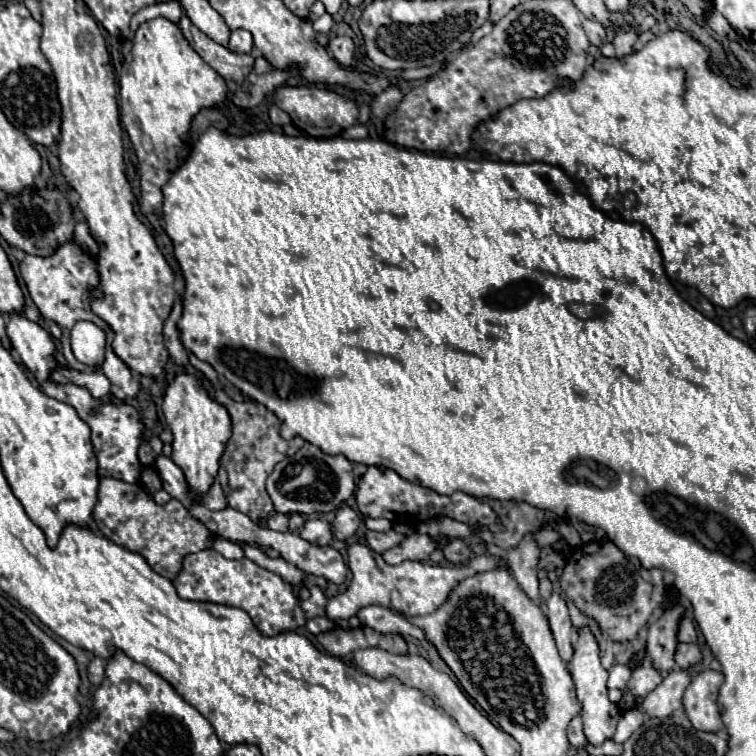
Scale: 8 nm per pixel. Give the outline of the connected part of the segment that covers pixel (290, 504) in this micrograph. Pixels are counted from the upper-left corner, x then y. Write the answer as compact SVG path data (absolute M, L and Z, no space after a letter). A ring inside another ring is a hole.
M306 442L292 458L286 458L276 464L274 472L268 476L266 490L274 502L276 512L282 512L282 514L298 512L298 514L310 516L310 514L330 514L338 510L338 506L342 506L354 494L356 484L354 484L352 464L344 456L326 456L320 448ZM292 464L302 466L298 476L288 474L290 470L288 466Z

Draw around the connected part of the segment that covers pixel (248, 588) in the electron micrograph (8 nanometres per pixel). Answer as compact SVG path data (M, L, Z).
M202 550L190 554L184 558L184 568L174 580L174 586L180 598L216 602L246 610L264 636L274 636L284 630L296 630L306 624L306 616L298 606L298 598L294 596L292 586L284 582L278 574L260 568L248 558L226 560L216 550Z

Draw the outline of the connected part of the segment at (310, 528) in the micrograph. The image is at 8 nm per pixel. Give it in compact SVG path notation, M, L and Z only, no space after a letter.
M310 518L310 520L306 520L306 524L302 526L300 536L302 536L304 540L312 542L312 544L326 546L326 544L330 544L330 540L332 540L330 522L328 522L328 520L322 520L322 518Z

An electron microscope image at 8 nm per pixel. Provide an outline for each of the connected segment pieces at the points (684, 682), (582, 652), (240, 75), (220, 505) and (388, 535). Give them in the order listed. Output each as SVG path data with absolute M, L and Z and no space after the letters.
M680 668L672 670L664 678L664 682L644 698L642 710L648 716L658 716L658 718L670 716L672 710L682 706L682 696L688 684L690 684L690 676L686 670L680 670Z
M582 626L578 630L578 638L574 642L574 656L568 662L570 674L574 678L574 686L576 686L576 696L582 704L582 722L584 722L584 734L588 738L590 744L600 746L604 740L612 738L614 730L616 730L616 722L620 718L620 708L614 706L608 700L608 688L606 688L606 680L608 680L608 672L602 668L600 664L600 650L598 650L598 642L590 630L590 626Z
M182 16L178 20L178 28L184 32L184 38L192 44L192 48L200 54L200 58L204 62L208 62L226 80L242 82L250 74L250 70L254 66L252 54L236 54L236 52L230 52L228 48L216 44L214 40L204 36L204 32L200 32L188 20L188 16Z
M218 482L212 484L210 492L208 492L206 498L204 498L204 504L206 504L206 508L212 508L214 512L220 512L220 510L224 510L224 508L228 506L226 496L224 496L224 492L222 492L222 488L220 488Z
M370 530L366 532L366 544L368 544L374 552L378 552L378 554L394 548L394 546L400 544L404 538L406 538L406 536L400 534L400 532L396 532L396 530L388 530L388 532L382 532L382 534L380 534L380 532L370 532Z

